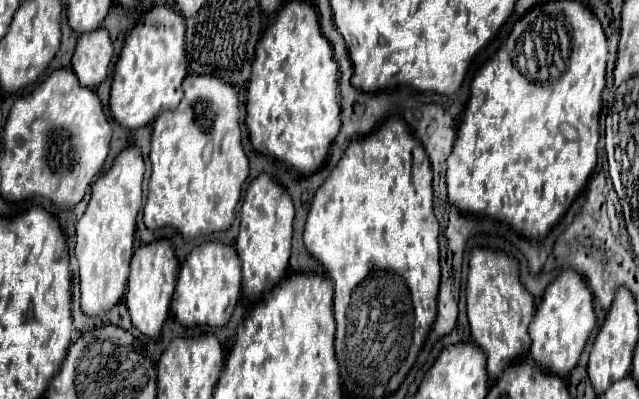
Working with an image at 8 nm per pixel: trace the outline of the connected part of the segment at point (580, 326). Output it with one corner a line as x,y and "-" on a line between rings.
563,270
545,290
543,302
539,304
533,322
529,326
531,336
531,356
533,360
547,372
557,376
567,376
577,364
585,342
595,328
595,312
593,312
593,296
587,290
585,278
575,270

